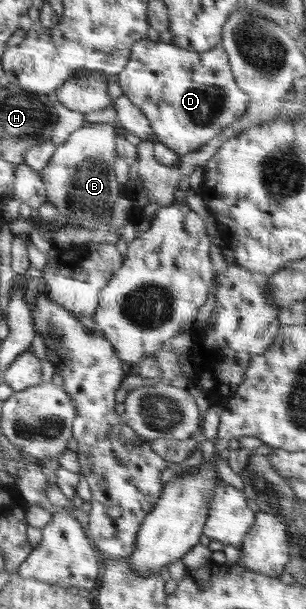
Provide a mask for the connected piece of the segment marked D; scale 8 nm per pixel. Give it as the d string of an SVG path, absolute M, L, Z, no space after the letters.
M149 39L136 43L127 65L119 72L119 86L123 95L129 99L147 118L153 131L153 140L173 150L179 157L195 153L207 142L211 142L228 124L233 124L245 114L249 95L243 93L235 83L230 70L229 56L218 45L212 50L199 53L167 44L167 42L151 42Z

